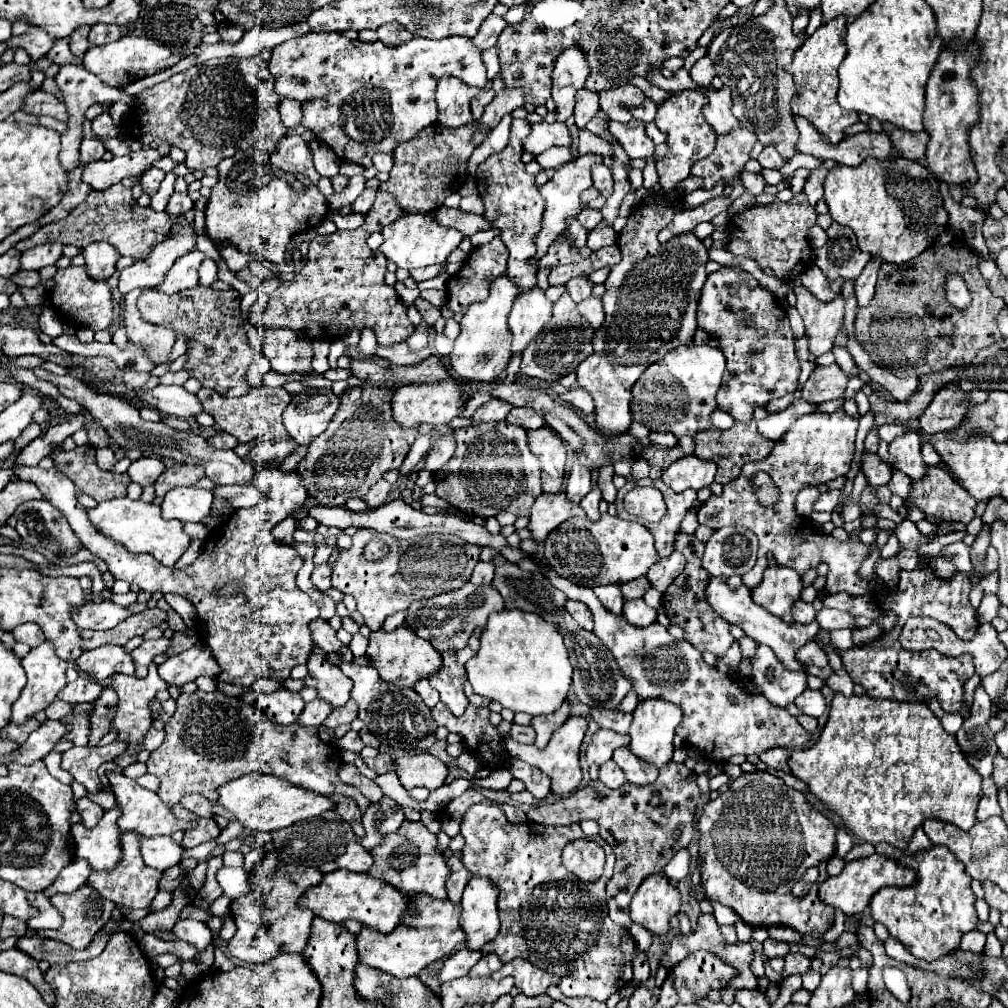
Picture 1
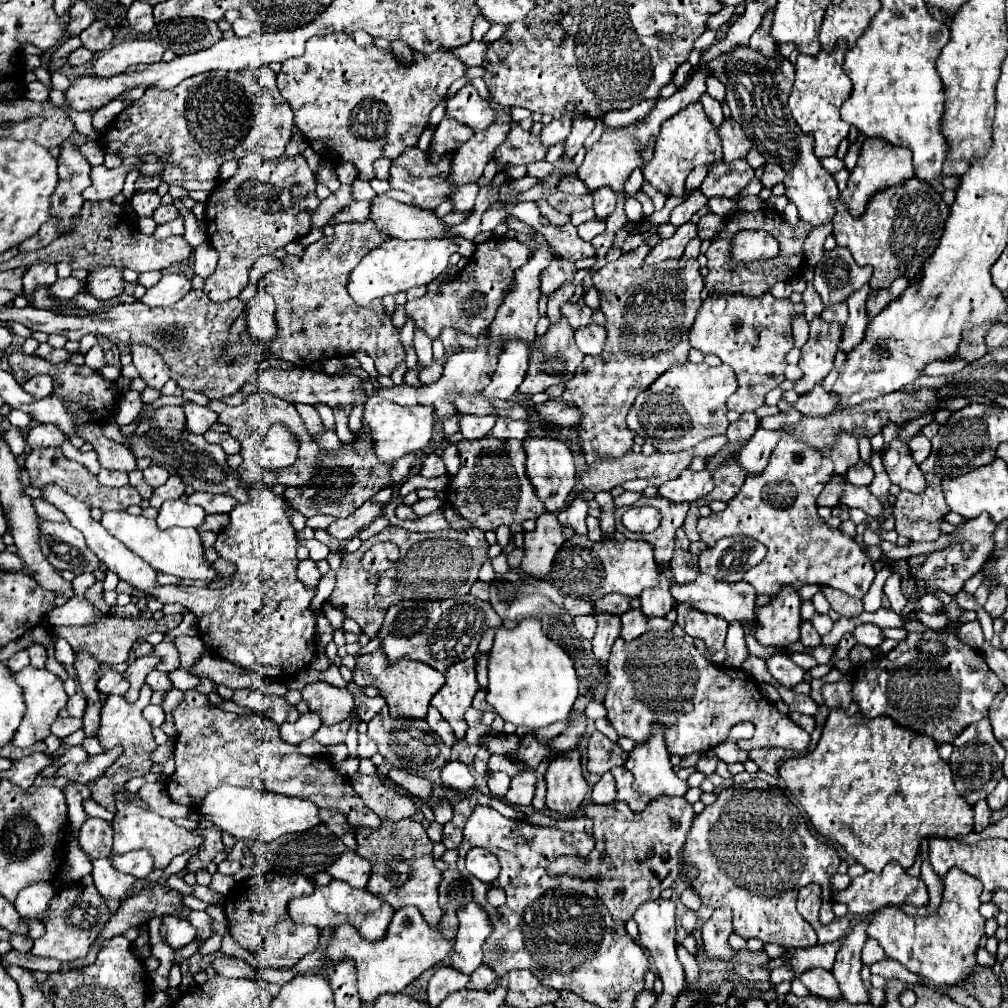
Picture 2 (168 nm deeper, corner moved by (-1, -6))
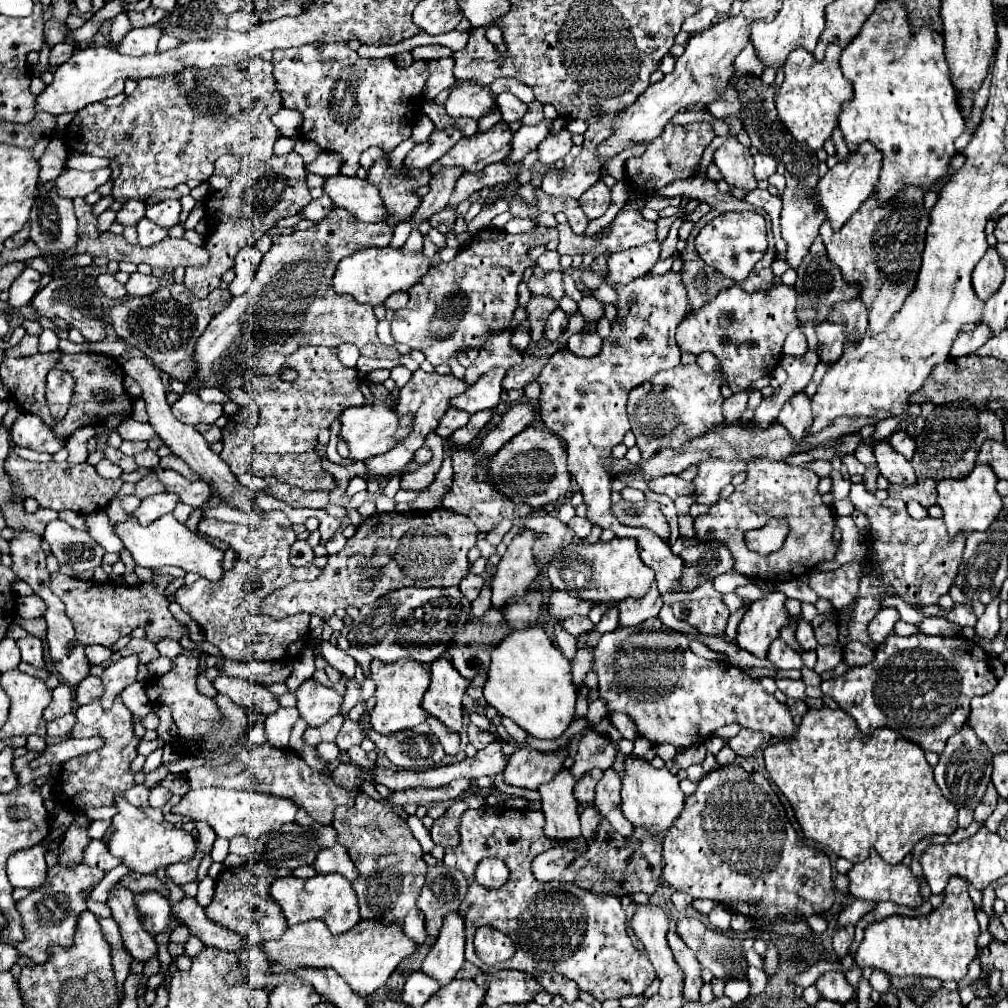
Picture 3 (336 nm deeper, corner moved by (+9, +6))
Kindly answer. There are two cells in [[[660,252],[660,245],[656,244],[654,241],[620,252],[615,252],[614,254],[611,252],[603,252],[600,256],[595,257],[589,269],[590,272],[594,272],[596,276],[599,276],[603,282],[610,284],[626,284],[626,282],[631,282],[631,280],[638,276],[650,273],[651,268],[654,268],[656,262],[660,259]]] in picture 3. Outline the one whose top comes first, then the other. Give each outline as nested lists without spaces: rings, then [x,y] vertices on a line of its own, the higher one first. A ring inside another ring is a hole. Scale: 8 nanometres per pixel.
[[[654,241],[627,250],[611,253],[608,262],[608,283],[626,284],[638,276],[650,273],[660,259],[661,247]]]
[[[603,252],[600,256],[595,257],[595,260],[590,265],[590,272],[594,272],[596,276],[599,276],[603,282],[608,283],[609,278],[609,270],[608,270],[608,262],[609,257],[611,257],[611,252]]]

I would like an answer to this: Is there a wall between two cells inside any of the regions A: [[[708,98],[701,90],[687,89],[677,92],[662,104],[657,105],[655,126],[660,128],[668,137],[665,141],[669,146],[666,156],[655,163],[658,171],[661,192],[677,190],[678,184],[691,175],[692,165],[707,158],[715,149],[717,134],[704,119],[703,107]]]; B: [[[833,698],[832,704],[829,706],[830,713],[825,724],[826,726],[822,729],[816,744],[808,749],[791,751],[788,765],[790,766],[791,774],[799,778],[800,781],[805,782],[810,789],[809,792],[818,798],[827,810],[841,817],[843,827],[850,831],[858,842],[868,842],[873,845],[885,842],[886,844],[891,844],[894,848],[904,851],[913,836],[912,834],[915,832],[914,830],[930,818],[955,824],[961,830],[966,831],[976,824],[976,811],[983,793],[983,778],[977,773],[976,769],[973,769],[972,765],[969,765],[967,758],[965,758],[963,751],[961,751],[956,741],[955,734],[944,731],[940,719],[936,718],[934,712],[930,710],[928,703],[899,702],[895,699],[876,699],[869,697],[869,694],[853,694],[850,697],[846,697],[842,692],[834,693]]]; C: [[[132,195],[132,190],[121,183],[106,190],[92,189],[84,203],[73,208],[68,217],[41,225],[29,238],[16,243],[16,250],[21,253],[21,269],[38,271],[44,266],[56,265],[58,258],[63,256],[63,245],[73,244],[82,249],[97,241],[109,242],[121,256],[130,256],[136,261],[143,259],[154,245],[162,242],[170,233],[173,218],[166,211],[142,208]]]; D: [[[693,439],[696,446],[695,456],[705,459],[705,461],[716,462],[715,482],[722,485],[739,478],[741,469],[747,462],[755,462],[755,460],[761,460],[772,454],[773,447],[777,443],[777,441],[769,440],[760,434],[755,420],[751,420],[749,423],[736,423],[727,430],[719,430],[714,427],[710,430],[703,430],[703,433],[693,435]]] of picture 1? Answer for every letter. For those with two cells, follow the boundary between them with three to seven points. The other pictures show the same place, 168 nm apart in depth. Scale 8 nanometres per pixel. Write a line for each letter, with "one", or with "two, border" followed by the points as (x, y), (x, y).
A: one
B: one
C: two, border (62, 245), (58, 241), (47, 241), (20, 252)
D: one

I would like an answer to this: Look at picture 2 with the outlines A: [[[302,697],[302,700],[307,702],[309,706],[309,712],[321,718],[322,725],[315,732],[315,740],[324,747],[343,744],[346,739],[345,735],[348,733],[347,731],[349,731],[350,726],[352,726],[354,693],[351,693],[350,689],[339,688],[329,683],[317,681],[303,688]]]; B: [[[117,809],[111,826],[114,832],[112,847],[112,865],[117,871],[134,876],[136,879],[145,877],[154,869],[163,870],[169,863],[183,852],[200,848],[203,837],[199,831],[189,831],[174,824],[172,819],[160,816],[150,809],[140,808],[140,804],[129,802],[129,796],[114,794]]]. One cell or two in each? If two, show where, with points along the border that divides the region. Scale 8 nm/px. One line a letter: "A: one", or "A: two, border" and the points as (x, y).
A: two, border (351, 717), (332, 725), (322, 725)
B: two, border (113, 854), (143, 848), (152, 857), (154, 868)

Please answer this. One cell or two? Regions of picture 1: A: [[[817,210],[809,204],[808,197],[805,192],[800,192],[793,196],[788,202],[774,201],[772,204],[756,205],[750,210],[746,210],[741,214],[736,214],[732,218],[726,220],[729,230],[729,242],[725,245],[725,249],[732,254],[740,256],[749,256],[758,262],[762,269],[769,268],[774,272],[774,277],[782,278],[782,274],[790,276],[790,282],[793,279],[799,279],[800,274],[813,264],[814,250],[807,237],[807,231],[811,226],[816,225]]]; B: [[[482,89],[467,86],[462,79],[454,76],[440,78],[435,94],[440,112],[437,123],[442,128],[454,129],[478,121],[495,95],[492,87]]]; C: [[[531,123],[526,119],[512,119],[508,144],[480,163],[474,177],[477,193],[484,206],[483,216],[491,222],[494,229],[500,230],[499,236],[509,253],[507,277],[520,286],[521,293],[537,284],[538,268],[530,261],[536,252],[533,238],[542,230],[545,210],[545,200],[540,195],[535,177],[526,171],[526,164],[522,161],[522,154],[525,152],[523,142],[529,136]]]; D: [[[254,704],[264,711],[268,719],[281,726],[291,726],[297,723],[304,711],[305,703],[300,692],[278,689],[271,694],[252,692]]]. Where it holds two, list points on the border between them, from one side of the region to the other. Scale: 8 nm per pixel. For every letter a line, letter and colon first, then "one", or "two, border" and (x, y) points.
A: one
B: two, border (482, 90), (469, 103), (471, 116), (474, 119)
C: one
D: one

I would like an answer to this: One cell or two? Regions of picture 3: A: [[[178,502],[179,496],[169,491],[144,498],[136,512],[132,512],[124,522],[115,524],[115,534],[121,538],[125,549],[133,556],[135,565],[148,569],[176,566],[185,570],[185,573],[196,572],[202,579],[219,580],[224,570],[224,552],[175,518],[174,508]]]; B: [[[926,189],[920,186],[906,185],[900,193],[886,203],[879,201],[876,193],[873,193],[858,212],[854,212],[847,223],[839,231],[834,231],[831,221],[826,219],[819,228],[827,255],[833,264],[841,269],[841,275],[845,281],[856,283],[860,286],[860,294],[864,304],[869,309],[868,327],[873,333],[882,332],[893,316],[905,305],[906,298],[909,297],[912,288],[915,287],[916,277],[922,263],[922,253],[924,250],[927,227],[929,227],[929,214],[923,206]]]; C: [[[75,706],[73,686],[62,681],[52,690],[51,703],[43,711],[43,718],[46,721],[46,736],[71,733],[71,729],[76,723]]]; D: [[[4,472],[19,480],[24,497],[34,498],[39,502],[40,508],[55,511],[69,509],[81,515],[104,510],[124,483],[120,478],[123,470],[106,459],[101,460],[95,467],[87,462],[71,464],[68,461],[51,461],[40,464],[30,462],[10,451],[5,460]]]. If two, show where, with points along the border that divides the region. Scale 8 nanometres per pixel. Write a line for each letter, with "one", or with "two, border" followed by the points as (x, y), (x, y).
A: two, border (173, 513), (164, 513), (148, 524), (142, 524), (131, 515)
B: one
C: two, border (73, 711), (71, 710), (46, 721)
D: two, border (95, 467), (96, 471), (105, 478), (119, 478)

